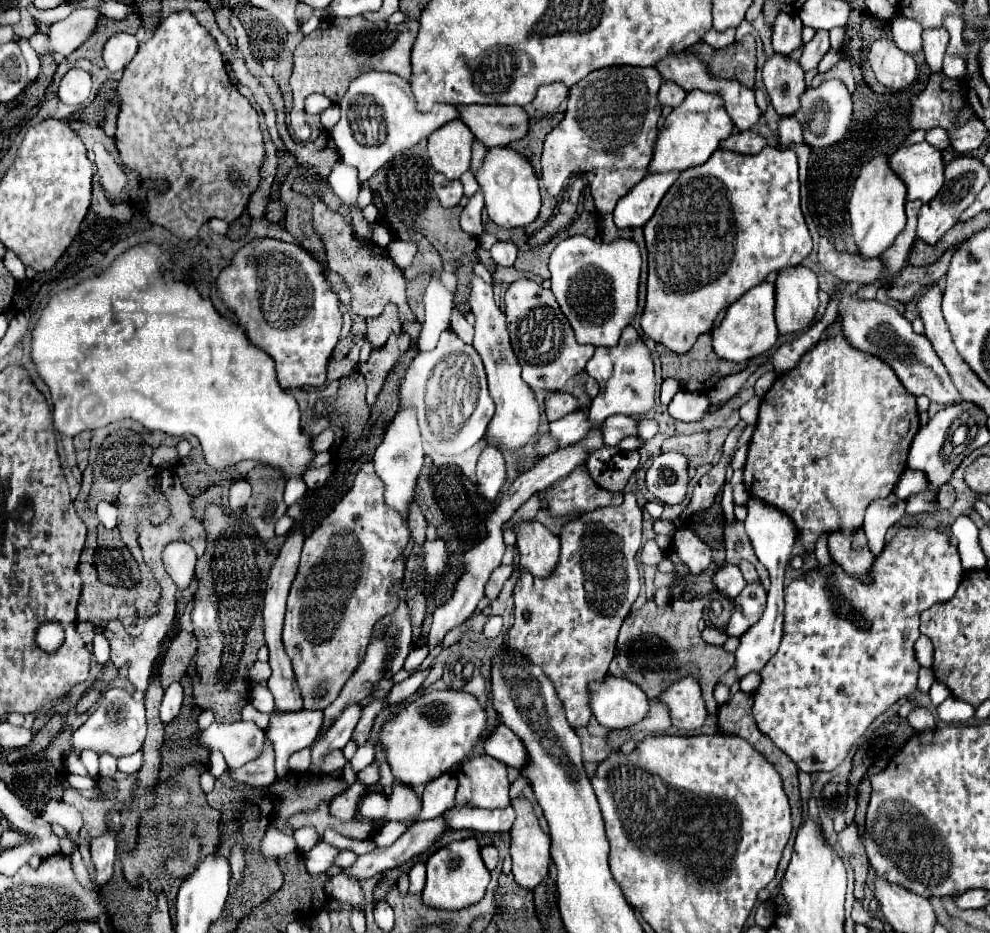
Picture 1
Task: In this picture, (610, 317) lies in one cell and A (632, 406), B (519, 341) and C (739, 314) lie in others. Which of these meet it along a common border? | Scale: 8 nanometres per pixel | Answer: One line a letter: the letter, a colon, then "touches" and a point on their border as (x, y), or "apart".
A: touches (616, 342)
B: touches (568, 321)
C: apart

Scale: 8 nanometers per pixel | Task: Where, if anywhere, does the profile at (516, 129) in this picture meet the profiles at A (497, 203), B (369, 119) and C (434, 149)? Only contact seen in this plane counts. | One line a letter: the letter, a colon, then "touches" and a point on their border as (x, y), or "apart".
A: touches (497, 145)
B: touches (459, 112)
C: touches (468, 127)

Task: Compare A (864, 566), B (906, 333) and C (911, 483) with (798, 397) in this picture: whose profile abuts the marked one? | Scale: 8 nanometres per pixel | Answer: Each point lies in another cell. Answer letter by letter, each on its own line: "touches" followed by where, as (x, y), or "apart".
A: touches (845, 532)
B: touches (880, 359)
C: touches (898, 480)

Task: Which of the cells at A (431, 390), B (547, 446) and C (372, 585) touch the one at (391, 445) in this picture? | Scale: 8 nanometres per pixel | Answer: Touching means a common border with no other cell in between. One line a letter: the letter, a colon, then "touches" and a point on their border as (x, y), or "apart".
A: touches (416, 415)
B: apart
C: touches (383, 492)

